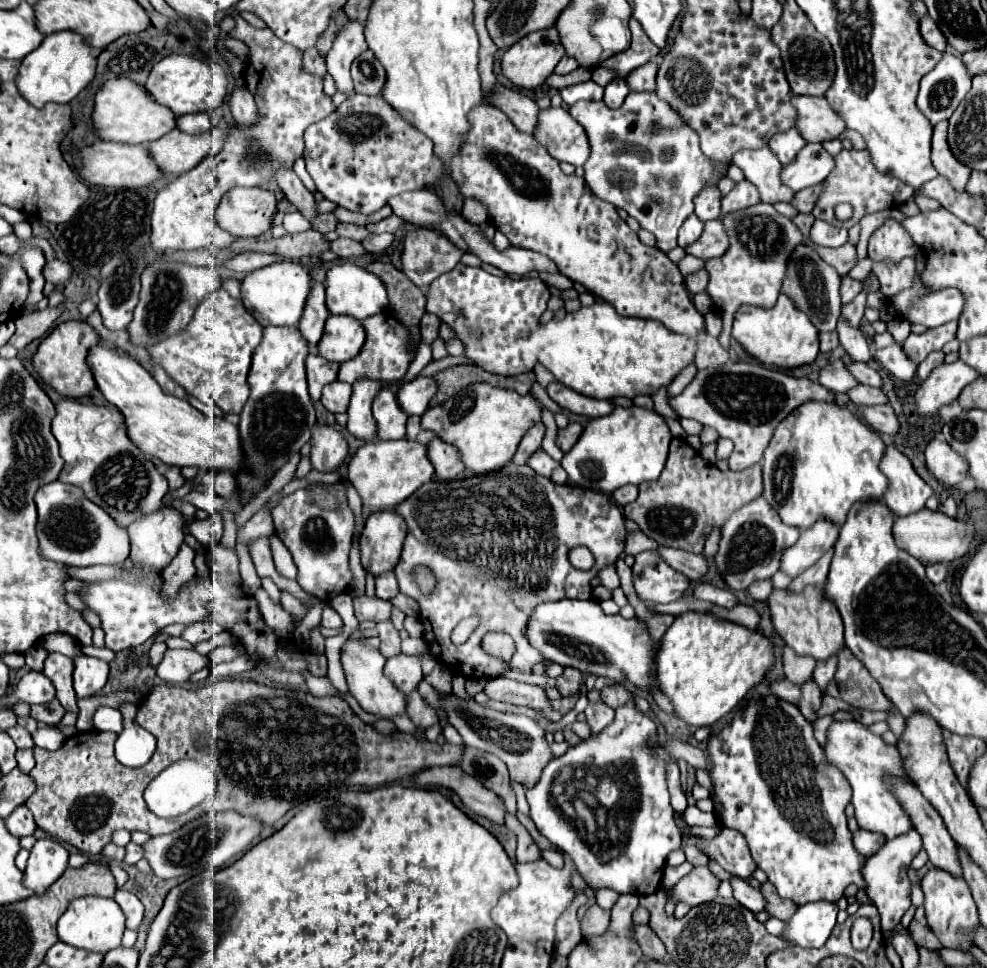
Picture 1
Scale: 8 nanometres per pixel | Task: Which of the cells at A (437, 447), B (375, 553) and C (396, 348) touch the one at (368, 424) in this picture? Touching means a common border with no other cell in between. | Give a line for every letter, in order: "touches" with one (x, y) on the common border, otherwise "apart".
A: apart
B: apart
C: touches (367, 377)

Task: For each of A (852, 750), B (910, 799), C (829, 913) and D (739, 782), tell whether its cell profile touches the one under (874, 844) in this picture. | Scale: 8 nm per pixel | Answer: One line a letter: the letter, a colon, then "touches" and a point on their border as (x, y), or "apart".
A: touches (874, 831)
B: apart
C: apart
D: touches (855, 848)

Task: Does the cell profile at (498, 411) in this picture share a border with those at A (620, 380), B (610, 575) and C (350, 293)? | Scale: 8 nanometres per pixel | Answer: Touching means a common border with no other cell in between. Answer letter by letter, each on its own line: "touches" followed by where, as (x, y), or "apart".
A: apart
B: apart
C: apart

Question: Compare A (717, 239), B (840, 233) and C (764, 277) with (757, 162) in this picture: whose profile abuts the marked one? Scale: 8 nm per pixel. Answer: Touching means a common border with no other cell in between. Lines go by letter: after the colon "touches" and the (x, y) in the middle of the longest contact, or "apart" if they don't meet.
A: apart
B: apart
C: touches (766, 203)

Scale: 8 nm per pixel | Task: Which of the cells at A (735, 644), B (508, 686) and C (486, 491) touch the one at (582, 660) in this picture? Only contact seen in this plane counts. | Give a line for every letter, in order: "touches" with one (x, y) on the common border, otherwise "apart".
A: touches (654, 665)
B: apart
C: touches (539, 604)

